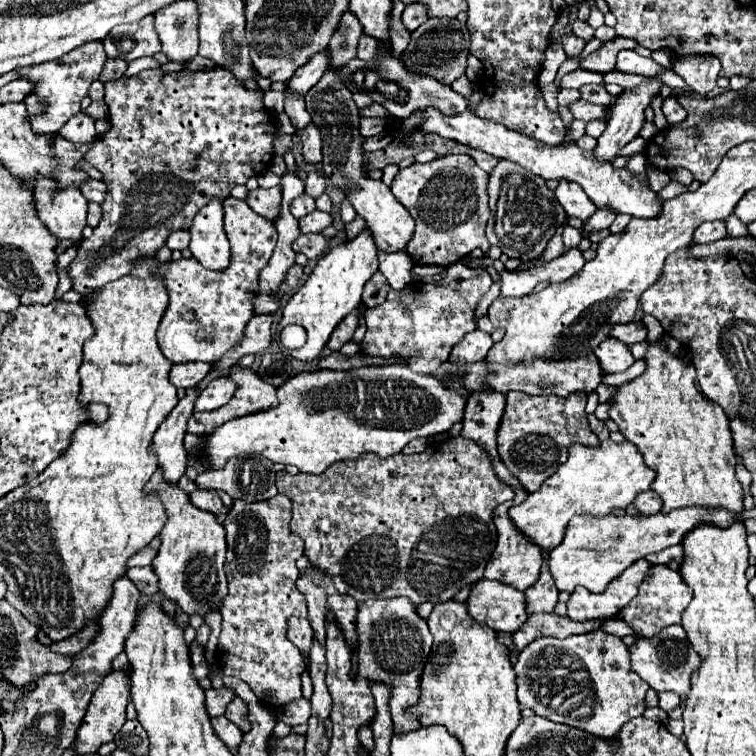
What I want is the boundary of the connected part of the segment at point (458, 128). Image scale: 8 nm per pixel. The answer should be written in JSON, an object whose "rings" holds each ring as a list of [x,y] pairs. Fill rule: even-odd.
{"rings":[[[432,107],[424,109],[424,123],[420,125],[420,131],[436,133],[446,139],[454,139],[472,149],[482,149],[498,159],[514,161],[544,179],[570,179],[570,181],[578,183],[598,207],[610,207],[616,213],[628,213],[628,215],[640,217],[640,219],[648,219],[648,217],[656,215],[656,211],[660,211],[662,201],[656,199],[656,193],[652,193],[648,183],[640,183],[640,179],[632,179],[632,175],[628,175],[628,171],[624,171],[624,169],[614,169],[612,163],[596,163],[592,159],[592,151],[582,151],[576,143],[572,143],[568,147],[544,145],[544,143],[526,139],[526,135],[510,131],[500,123],[480,119],[472,111],[464,111],[460,115],[448,117]]]}

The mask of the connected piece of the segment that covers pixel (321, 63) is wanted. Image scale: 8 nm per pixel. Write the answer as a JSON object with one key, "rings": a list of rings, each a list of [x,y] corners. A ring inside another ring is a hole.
{"rings":[[[324,53],[314,55],[304,67],[296,69],[296,75],[292,75],[292,79],[288,81],[288,93],[304,97],[306,91],[314,87],[316,81],[320,79],[320,75],[324,73],[324,67],[328,67],[328,55]]]}

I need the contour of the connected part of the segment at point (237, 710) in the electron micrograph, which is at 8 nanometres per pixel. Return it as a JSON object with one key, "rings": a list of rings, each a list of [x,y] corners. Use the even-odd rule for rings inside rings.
{"rings":[[[234,697],[232,703],[228,703],[226,713],[224,713],[232,723],[236,723],[244,733],[250,729],[250,721],[248,721],[248,709],[246,703],[240,697]]]}

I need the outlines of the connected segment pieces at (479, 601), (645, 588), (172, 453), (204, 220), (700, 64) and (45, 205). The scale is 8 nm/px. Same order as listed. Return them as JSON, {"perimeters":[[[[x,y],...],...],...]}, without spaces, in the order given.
{"perimeters":[[[[480,579],[474,583],[472,593],[466,601],[468,615],[478,623],[484,623],[494,631],[516,631],[528,613],[524,611],[524,593],[504,585],[500,581]]],[[[652,565],[648,575],[638,587],[638,595],[624,609],[620,609],[618,615],[622,621],[626,621],[634,629],[636,637],[650,639],[658,635],[660,629],[680,623],[680,617],[684,609],[688,607],[690,599],[692,599],[692,589],[682,581],[678,571],[670,569],[668,565]]],[[[188,389],[186,397],[178,401],[178,405],[170,411],[170,415],[164,419],[164,423],[158,427],[152,439],[150,453],[156,455],[158,467],[168,485],[178,485],[180,477],[186,473],[184,467],[186,449],[182,445],[182,439],[186,435],[186,423],[192,415],[196,395],[198,391]]],[[[212,199],[192,219],[190,251],[212,271],[220,271],[230,263],[230,245],[224,231],[224,199]]],[[[682,55],[674,61],[674,71],[696,93],[706,95],[716,87],[716,79],[720,73],[720,59],[712,55]]],[[[40,177],[36,185],[36,209],[48,231],[58,237],[58,241],[72,241],[78,245],[82,241],[82,231],[86,227],[88,201],[78,187],[68,187],[56,191],[54,179]]]]}

